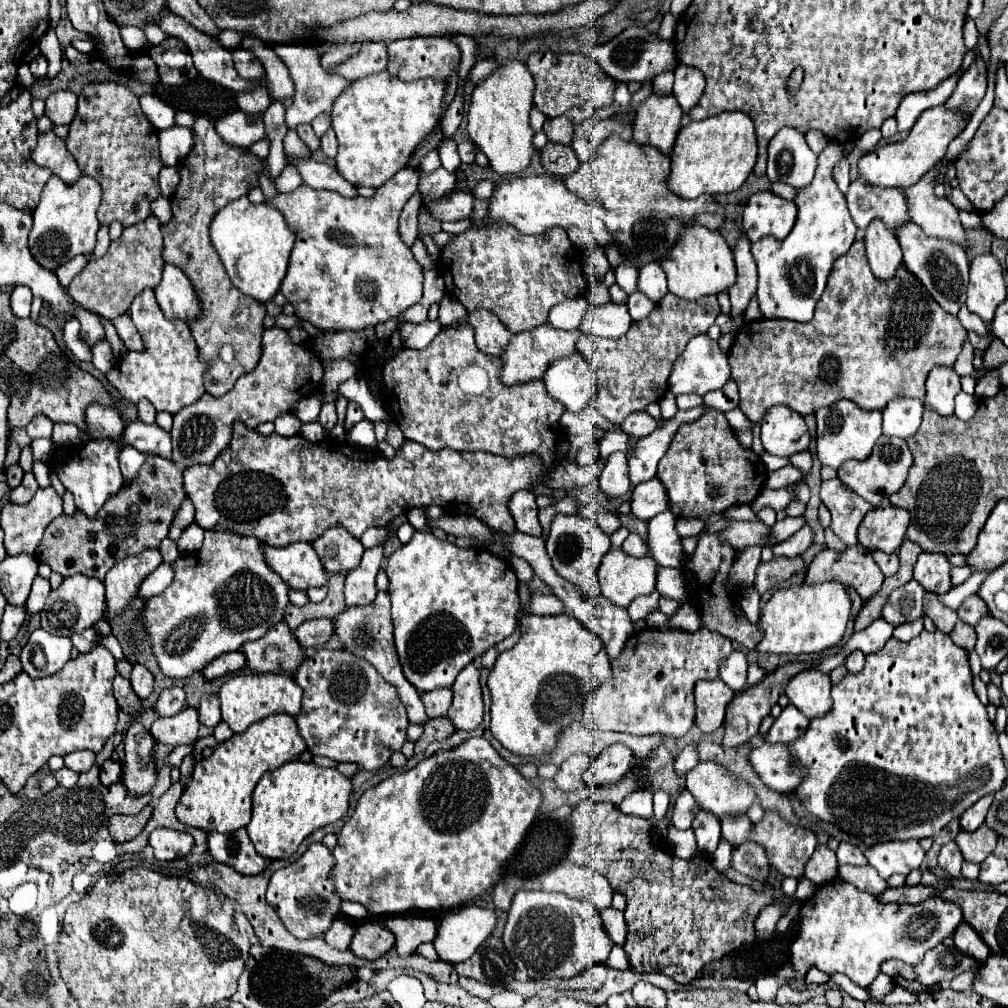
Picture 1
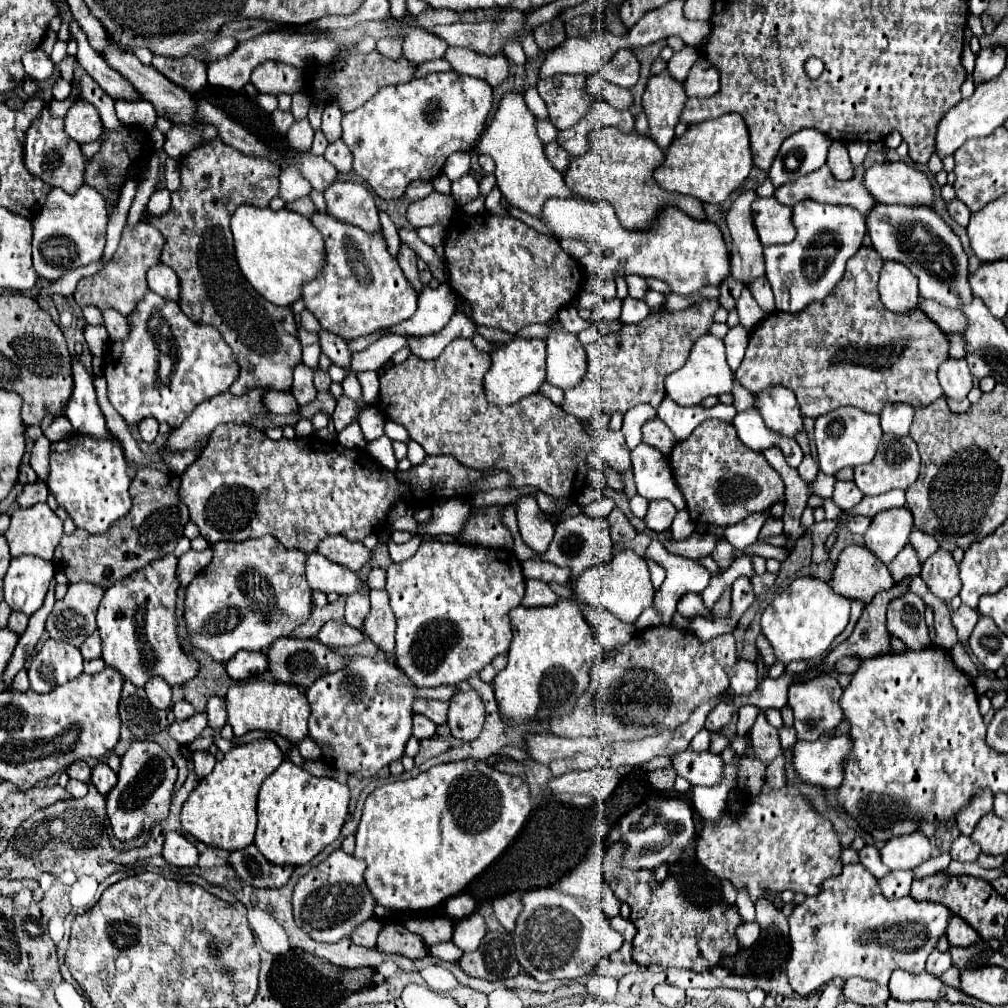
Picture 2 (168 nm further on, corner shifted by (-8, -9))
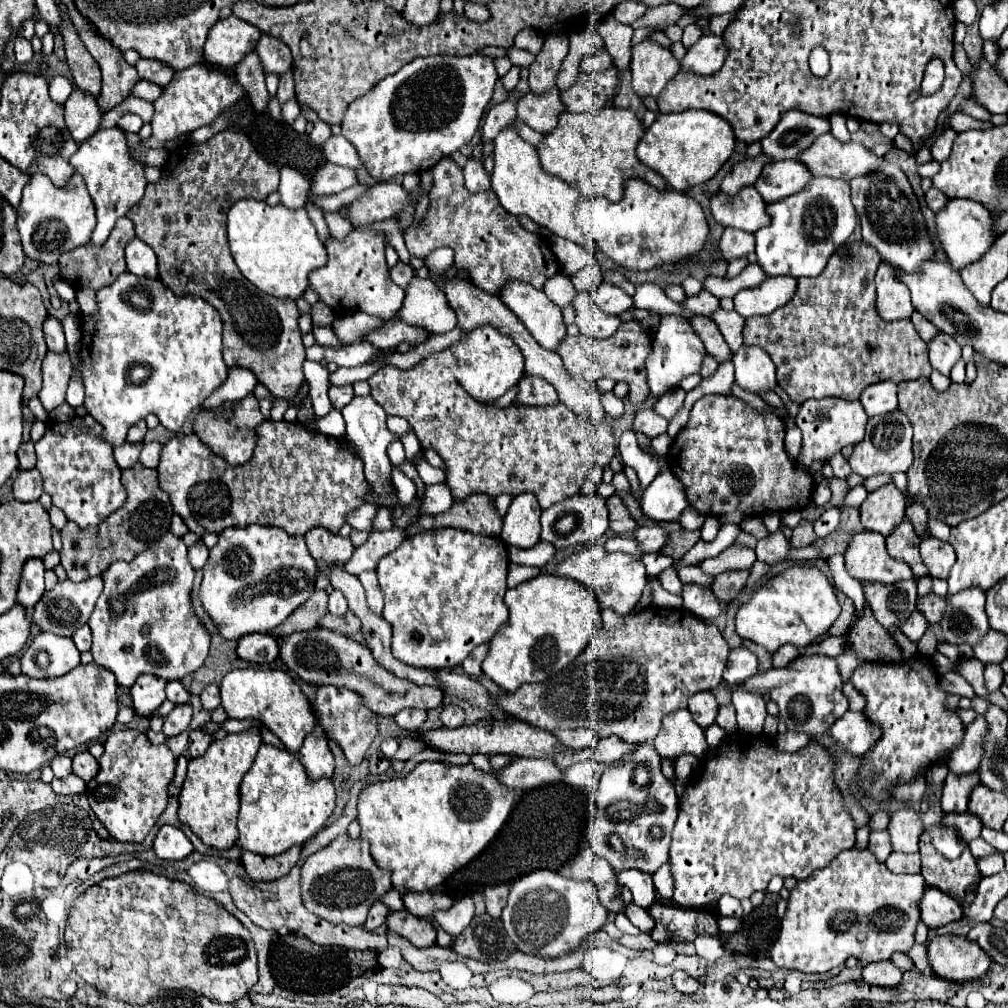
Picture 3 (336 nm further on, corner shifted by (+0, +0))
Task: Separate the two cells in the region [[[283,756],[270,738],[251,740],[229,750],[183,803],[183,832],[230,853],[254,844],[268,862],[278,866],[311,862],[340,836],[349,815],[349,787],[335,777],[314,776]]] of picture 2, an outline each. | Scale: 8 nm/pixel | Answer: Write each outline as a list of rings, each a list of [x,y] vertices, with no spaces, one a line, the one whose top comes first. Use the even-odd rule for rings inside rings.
[[[270,738],[251,740],[229,750],[222,760],[216,761],[211,774],[199,780],[183,803],[180,813],[183,832],[205,845],[230,853],[253,844],[258,792],[263,781],[284,761],[283,756],[281,748]]]
[[[284,760],[261,784],[257,796],[257,824],[253,844],[260,854],[278,866],[311,862],[340,836],[349,815],[350,791],[335,777],[314,776],[302,766]]]

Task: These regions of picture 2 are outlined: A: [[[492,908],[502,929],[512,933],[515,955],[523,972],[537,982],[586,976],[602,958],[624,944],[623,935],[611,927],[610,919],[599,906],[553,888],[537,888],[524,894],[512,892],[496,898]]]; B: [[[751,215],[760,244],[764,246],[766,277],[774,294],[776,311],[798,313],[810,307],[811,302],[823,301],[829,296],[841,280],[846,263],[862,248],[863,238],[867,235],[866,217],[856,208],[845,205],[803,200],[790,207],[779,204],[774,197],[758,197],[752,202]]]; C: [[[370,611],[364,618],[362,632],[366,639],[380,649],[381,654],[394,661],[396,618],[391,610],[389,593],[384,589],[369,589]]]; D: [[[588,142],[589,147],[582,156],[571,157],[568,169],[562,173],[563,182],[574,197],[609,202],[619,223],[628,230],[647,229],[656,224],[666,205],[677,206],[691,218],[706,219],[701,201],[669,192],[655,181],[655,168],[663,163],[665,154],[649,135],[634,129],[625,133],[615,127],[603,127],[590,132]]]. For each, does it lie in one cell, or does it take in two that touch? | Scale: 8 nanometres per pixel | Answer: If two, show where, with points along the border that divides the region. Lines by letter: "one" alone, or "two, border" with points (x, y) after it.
A: two, border (523, 894), (520, 897), (522, 907), (511, 930), (512, 932)
B: two, border (792, 207), (791, 220), (794, 225), (794, 238), (786, 243), (764, 247)
C: one
D: one

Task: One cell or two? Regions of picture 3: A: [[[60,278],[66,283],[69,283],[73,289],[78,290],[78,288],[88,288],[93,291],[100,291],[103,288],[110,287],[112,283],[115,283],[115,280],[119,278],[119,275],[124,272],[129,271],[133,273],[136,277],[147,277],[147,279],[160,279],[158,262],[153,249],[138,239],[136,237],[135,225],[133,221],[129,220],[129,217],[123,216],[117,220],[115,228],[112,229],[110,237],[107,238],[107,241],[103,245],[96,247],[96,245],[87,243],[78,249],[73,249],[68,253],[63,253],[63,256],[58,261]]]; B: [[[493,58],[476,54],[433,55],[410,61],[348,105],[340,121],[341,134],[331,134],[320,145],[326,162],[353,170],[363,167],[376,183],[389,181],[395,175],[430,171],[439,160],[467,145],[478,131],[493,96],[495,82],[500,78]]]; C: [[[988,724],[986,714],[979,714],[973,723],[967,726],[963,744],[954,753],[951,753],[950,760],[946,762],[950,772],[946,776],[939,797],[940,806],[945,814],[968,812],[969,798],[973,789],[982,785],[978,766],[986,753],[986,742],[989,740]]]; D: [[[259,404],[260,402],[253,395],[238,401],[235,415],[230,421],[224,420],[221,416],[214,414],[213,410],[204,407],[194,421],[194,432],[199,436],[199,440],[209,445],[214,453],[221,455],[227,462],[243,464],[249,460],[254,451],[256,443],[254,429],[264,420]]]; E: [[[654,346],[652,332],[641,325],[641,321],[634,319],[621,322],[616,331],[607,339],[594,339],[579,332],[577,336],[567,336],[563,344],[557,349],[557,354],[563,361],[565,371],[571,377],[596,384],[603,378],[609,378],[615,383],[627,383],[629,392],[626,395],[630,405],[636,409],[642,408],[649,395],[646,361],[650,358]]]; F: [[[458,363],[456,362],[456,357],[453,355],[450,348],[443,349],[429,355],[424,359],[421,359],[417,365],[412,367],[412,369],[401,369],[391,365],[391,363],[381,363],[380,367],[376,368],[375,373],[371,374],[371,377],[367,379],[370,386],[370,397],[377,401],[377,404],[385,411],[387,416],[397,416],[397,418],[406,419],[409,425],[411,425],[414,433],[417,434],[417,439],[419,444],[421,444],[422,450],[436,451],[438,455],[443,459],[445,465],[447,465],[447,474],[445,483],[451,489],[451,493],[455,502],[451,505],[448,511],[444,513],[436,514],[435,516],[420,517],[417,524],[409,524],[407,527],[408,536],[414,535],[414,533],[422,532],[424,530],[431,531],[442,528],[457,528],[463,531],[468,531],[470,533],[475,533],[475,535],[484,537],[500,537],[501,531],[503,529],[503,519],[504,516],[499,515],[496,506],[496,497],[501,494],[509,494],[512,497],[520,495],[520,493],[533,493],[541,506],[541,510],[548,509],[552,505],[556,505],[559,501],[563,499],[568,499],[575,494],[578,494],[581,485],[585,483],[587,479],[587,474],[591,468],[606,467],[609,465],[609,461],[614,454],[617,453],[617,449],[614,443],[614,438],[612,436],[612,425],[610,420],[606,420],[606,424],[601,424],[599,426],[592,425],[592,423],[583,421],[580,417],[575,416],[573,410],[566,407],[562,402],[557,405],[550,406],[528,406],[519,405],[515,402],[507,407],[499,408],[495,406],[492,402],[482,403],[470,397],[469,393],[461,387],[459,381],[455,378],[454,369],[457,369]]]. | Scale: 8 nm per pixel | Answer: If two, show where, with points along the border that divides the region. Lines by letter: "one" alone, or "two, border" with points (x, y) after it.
A: two, border (135, 238), (124, 249), (127, 270)
B: two, border (339, 134), (342, 134), (353, 145), (363, 166)
C: two, border (978, 768), (964, 774), (950, 772)
D: one
E: one
F: two, border (495, 498), (485, 492), (475, 491), (464, 498), (455, 500)

